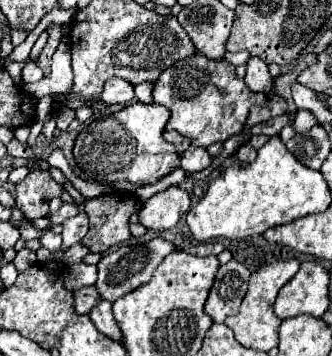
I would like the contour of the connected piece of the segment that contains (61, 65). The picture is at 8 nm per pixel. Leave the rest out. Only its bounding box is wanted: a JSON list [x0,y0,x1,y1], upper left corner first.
[23,38,72,99]

